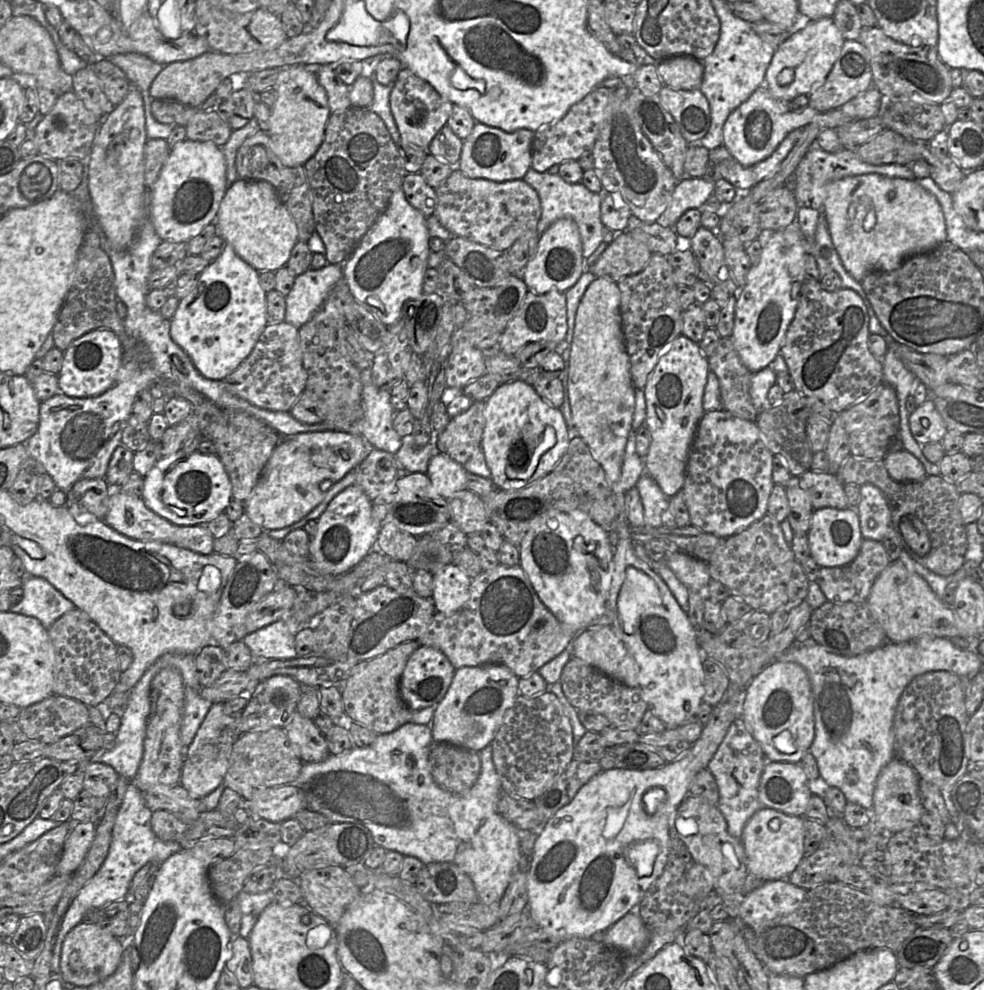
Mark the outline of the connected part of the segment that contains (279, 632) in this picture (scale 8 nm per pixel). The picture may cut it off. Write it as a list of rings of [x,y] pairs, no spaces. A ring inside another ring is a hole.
[[[278,620],[246,635],[242,641],[256,660],[286,660],[298,656],[294,638],[288,624]]]

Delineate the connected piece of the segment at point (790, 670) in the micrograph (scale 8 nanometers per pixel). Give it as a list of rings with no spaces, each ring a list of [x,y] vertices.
[[[783,656],[764,667],[745,689],[741,715],[767,761],[800,763],[814,741],[814,703],[806,670]]]

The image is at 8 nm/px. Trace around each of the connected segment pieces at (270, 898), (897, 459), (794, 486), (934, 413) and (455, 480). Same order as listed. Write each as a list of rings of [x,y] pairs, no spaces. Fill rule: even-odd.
[[[271,889],[259,894],[249,894],[241,891],[237,900],[241,913],[241,926],[238,936],[249,938],[261,912],[269,904],[275,902],[275,895]]]
[[[905,450],[887,453],[883,462],[889,476],[897,482],[915,482],[927,476],[922,463]]]
[[[792,476],[785,487],[789,503],[787,520],[794,535],[807,535],[814,512],[808,493],[800,486],[799,477]]]
[[[930,399],[917,406],[909,415],[909,429],[915,441],[921,446],[941,442],[948,432],[941,415]]]
[[[437,453],[431,457],[428,464],[426,474],[430,478],[433,488],[442,497],[448,499],[454,492],[467,488],[467,473],[468,471],[464,466],[457,461],[453,460],[445,453]]]

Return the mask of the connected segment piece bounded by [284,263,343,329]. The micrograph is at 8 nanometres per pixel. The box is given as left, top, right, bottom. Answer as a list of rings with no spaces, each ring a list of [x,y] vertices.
[[[329,263],[321,269],[309,269],[295,277],[293,287],[285,297],[284,321],[297,329],[307,323],[341,278],[343,264]]]

